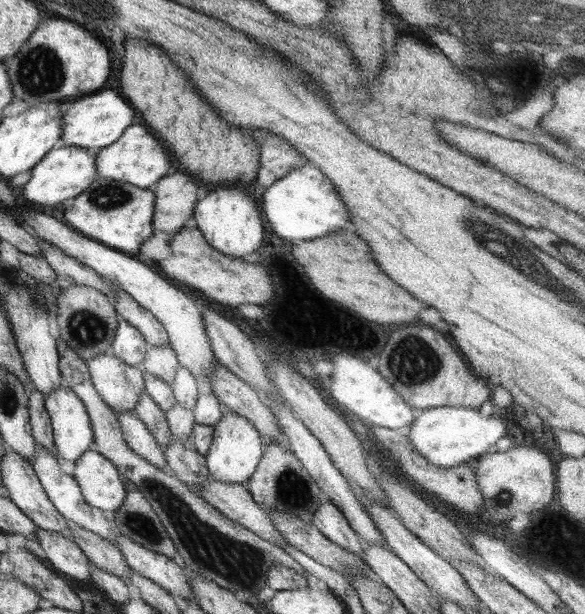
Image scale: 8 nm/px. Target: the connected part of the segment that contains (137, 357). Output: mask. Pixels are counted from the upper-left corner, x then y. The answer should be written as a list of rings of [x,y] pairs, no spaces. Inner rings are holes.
[[[120,318],[112,341],[112,353],[118,359],[133,366],[141,366],[148,344],[140,331]]]

